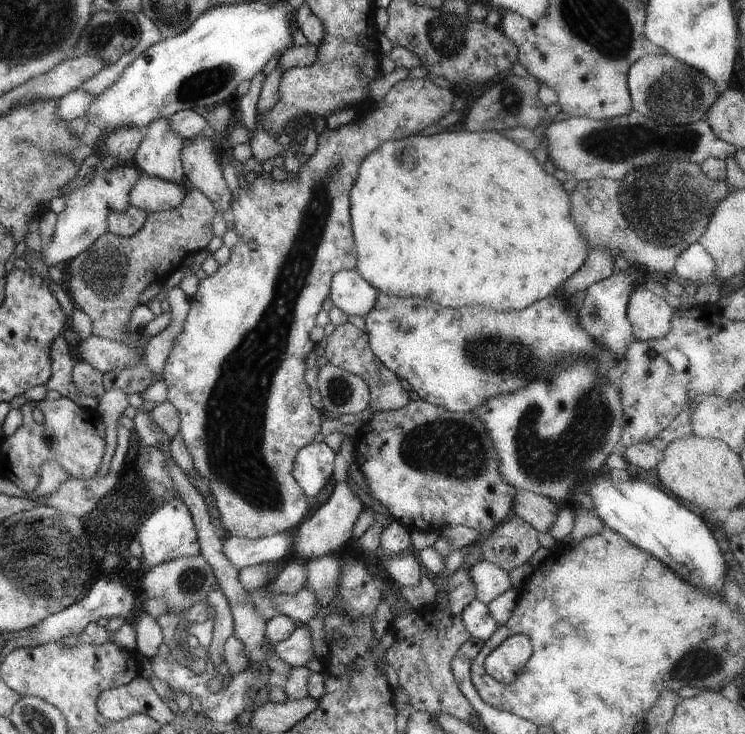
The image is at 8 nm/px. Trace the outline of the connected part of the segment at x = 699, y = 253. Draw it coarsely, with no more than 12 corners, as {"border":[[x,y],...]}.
{"border":[[699,243],[675,260],[671,277],[704,282],[715,262]]}

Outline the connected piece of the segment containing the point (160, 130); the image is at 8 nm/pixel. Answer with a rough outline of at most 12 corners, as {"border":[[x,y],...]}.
{"border":[[167,120],[143,128],[131,163],[187,188],[180,160],[185,141]]}

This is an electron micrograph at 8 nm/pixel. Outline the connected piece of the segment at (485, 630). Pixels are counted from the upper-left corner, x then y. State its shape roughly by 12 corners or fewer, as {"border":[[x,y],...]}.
{"border":[[473,599],[461,611],[465,630],[486,641],[496,629],[488,605]]}

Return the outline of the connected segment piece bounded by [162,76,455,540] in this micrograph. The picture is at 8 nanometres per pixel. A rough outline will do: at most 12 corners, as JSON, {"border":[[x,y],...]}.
{"border":[[395,82],[241,180],[165,359],[227,536],[294,530],[349,189],[455,91]]}

